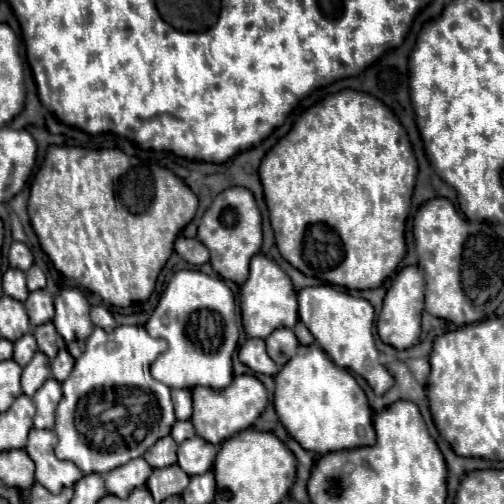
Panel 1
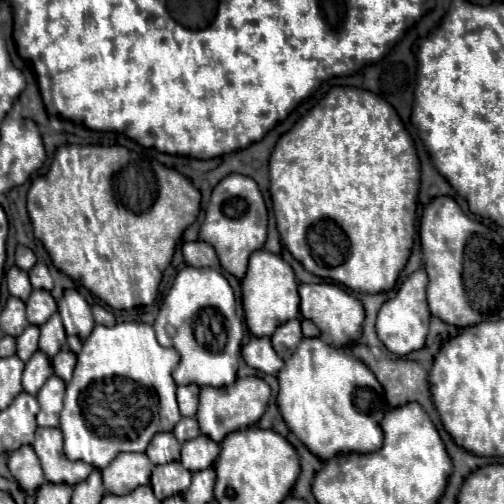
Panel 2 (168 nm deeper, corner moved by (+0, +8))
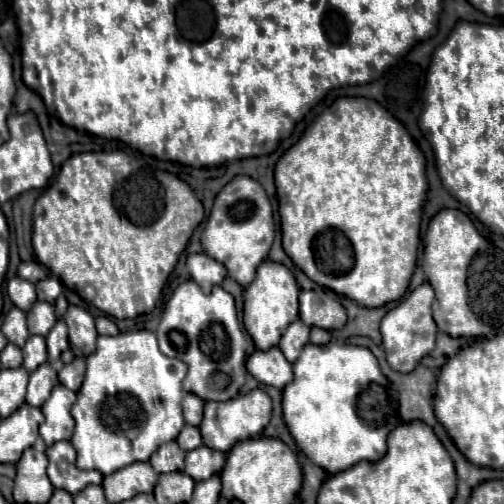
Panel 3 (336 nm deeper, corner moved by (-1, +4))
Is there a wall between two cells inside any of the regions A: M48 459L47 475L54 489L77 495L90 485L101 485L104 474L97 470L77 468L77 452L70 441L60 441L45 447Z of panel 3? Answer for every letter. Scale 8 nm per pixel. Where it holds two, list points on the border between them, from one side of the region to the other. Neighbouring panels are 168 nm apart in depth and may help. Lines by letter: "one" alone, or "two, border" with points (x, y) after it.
A: one

